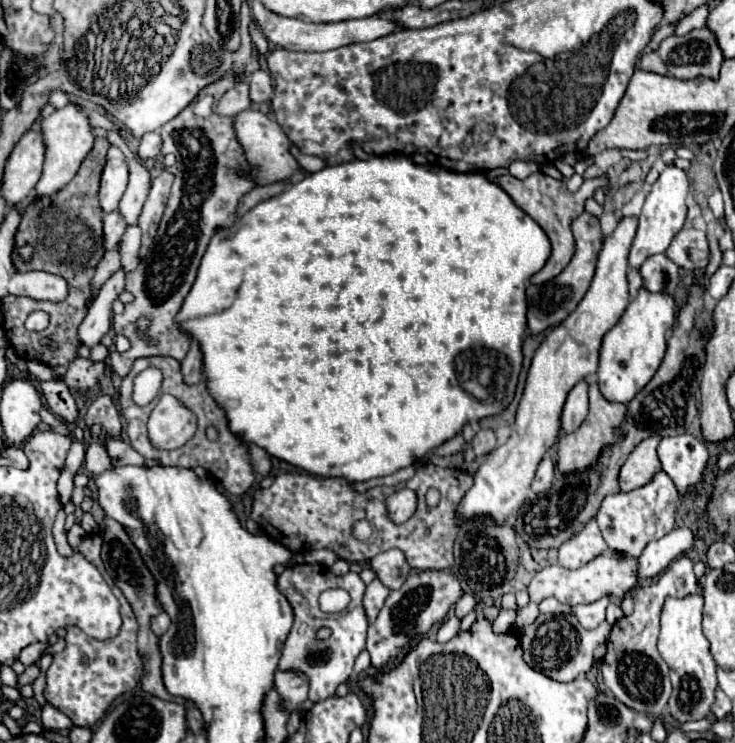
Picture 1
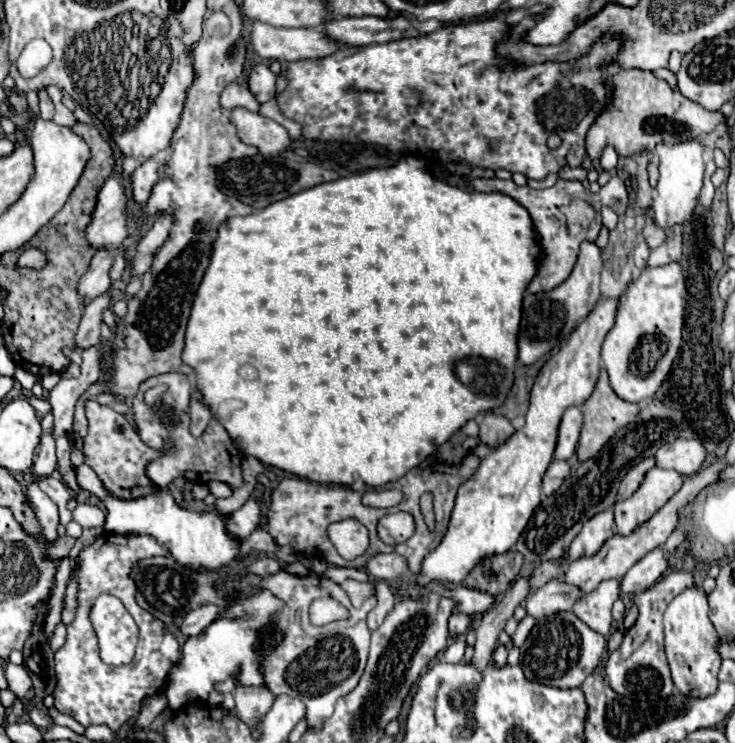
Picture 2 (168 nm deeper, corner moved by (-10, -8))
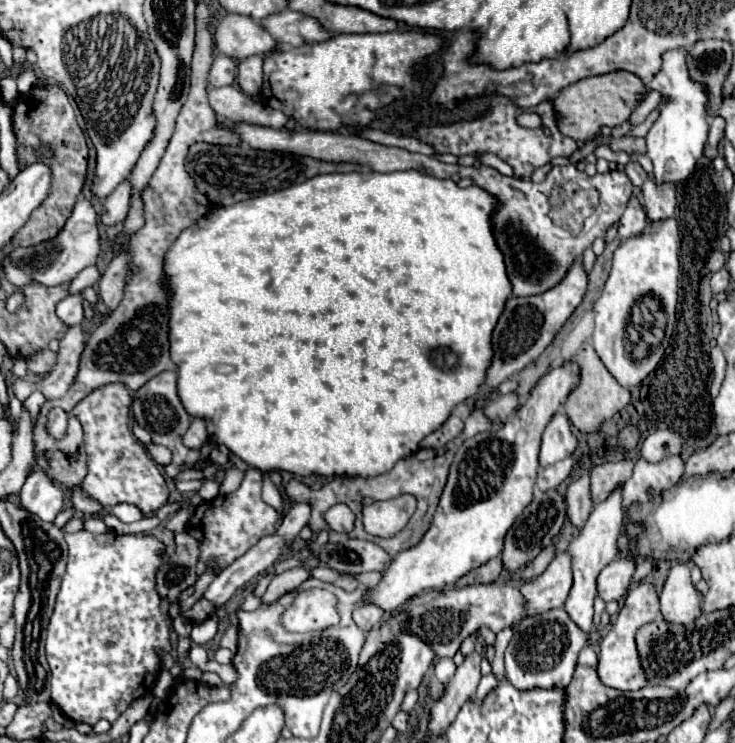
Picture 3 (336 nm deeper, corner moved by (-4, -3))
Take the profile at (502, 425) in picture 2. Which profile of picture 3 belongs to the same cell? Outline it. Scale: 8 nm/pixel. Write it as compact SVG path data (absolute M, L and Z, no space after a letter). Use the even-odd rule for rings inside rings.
M510 392L510 394L504 394L496 400L492 400L486 408L484 408L484 414L492 420L492 422L504 422L518 406L518 394L516 392Z

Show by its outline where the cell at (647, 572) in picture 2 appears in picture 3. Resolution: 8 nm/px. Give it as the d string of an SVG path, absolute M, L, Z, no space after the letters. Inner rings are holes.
M630 556L610 562L596 578L598 598L602 598L604 602L620 600L630 586L630 578L634 574L634 568L636 568L636 564Z

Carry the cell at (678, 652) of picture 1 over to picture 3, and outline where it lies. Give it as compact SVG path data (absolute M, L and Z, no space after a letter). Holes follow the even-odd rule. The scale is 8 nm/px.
M678 562L670 568L660 592L660 608L668 622L690 624L700 616L700 592L690 580L690 566Z

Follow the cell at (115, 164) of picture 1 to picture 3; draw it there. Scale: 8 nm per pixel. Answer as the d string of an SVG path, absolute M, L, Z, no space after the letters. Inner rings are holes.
M82 198L76 202L70 218L66 220L64 228L58 236L44 240L36 246L28 248L14 248L8 256L2 258L2 272L6 280L16 286L18 290L28 284L42 284L42 286L60 286L72 282L86 266L96 264L100 252L100 238L98 238L98 222L92 204Z

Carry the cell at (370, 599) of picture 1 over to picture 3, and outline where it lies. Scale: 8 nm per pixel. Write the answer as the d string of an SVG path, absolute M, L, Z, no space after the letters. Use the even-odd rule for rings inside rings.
M362 604L358 608L354 608L354 614L352 614L354 622L364 630L372 630L374 626L378 626L384 618L384 610L380 610L378 606L372 606L372 604Z

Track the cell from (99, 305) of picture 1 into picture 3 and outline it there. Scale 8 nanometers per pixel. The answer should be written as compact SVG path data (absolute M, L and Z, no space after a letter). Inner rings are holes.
M34 472L26 478L24 488L20 492L20 502L18 502L26 512L52 522L54 516L62 510L64 504L64 492L54 486L46 474Z

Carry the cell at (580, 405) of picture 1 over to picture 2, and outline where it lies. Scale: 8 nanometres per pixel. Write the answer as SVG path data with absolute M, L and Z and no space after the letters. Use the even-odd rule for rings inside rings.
M570 407L566 409L562 423L560 423L560 431L558 431L558 445L556 445L556 453L554 457L558 459L570 459L576 451L578 439L580 439L580 427L584 423L584 415L578 407Z

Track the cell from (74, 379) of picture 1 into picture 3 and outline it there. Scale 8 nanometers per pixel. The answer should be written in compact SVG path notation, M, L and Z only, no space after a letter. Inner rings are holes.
M48 348L46 350L38 350L30 358L26 358L28 370L34 372L34 374L38 374L38 376L48 374L54 368L54 362L56 362L56 352L52 352Z

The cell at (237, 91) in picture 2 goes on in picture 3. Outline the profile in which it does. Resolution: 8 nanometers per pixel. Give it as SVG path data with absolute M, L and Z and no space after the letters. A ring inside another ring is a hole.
M218 54L212 62L212 86L226 86L232 84L236 76L236 62L232 58L226 58Z

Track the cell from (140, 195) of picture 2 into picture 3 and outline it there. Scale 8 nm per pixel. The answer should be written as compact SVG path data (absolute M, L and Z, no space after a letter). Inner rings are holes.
M122 182L104 202L104 212L100 216L102 224L104 226L116 226L120 224L126 214L128 214L128 204L130 204L130 194L132 194L132 188L130 188L130 182Z

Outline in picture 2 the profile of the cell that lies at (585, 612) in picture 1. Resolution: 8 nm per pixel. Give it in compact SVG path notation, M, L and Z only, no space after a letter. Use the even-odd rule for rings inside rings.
M602 581L598 589L576 601L574 613L590 629L608 637L612 629L612 603L618 599L618 581Z

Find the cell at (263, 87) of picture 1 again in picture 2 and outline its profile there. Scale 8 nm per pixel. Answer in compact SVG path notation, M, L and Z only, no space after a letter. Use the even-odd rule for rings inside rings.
M256 65L248 77L248 85L252 95L264 103L274 97L276 91L276 75L266 65Z

